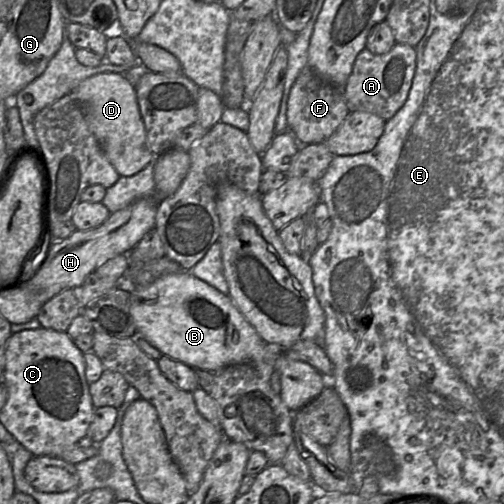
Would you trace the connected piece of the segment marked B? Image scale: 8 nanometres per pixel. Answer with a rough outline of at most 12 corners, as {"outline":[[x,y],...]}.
{"outline":[[190,272],[127,287],[137,333],[208,372],[271,362],[299,411],[327,386]]}

